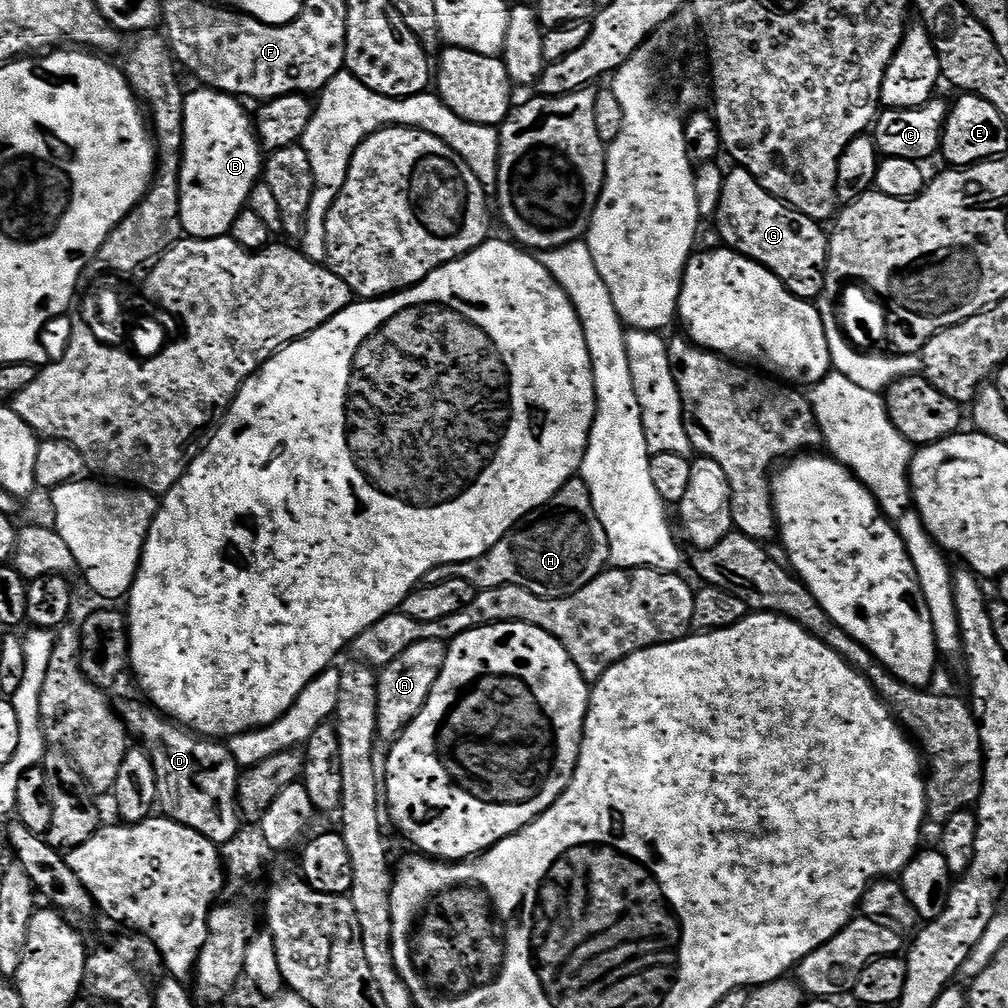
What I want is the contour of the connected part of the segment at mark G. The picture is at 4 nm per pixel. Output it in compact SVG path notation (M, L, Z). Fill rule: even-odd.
M739 166L724 178L722 198L714 223L725 245L746 258L766 266L794 295L818 301L825 295L824 276L828 272L828 237L817 221L806 218L796 208L784 204Z

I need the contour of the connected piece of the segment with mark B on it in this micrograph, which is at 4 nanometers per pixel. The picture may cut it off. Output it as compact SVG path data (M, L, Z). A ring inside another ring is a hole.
M207 86L197 87L197 92L189 91L184 97L184 154L180 158L180 213L182 214L182 226L184 227L184 236L193 240L213 240L219 236L226 236L231 233L234 226L234 218L238 218L240 212L248 208L248 195L254 190L256 184L261 183L262 169L266 159L262 151L262 145L254 131L254 120L243 108L241 101L237 97L226 93L218 92L215 88Z

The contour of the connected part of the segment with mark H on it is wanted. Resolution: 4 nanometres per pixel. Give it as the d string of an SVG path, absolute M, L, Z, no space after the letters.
M573 478L538 510L525 520L519 520L486 554L461 564L443 564L426 574L424 584L446 582L450 578L462 578L477 590L494 586L522 586L530 594L538 594L544 600L557 600L582 590L594 577L609 567L608 539L598 514L594 514L594 502L590 502L590 490L583 478Z

